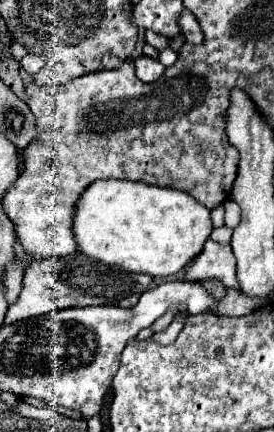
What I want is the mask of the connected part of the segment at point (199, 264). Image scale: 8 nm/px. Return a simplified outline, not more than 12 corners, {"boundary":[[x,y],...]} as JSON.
{"boundary":[[207,241],[183,275],[197,283],[219,279],[241,293],[235,281],[235,255],[229,245]]}

